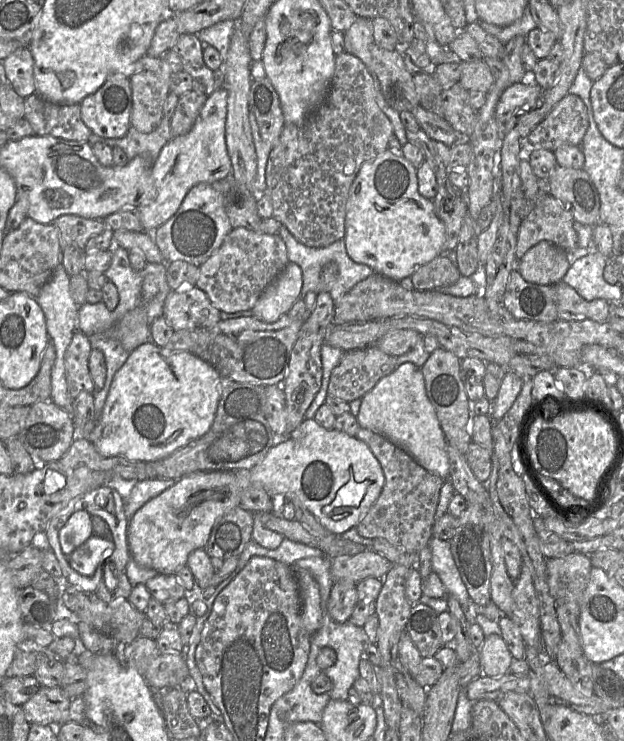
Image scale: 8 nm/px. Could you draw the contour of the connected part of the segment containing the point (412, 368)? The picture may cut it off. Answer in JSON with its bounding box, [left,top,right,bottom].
[357,362,448,480]

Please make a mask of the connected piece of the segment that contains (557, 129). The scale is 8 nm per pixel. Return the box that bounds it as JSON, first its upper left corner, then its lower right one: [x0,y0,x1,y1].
[523,94,589,152]

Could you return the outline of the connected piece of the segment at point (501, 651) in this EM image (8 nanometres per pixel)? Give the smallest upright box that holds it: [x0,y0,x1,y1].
[479,635,513,677]

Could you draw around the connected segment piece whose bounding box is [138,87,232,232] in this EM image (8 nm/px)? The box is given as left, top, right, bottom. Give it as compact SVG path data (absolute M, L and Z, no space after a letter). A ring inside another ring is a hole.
M225 87L215 91L205 101L192 129L185 135L170 139L162 148L152 165L155 199L147 205L138 206L144 231L154 232L167 222L177 212L187 193L197 184L213 184L231 174L232 164L225 138L228 96Z

